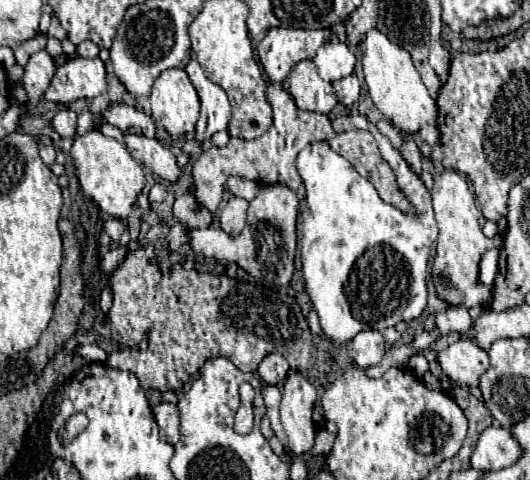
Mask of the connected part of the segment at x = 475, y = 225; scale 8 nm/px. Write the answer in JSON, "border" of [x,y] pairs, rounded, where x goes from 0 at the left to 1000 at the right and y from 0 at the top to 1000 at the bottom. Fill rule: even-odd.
{"border":[[[836,356],[821,369],[817,406],[817,435],[821,456],[828,469],[828,498],[825,498],[825,527],[817,540],[817,594],[825,602],[828,623],[847,631],[851,640],[919,640],[930,615],[930,594],[904,590],[904,544],[919,519],[945,519],[949,490],[934,490],[930,498],[915,494],[904,469],[908,440],[896,427],[896,410],[885,398],[885,385],[870,360]]]}

